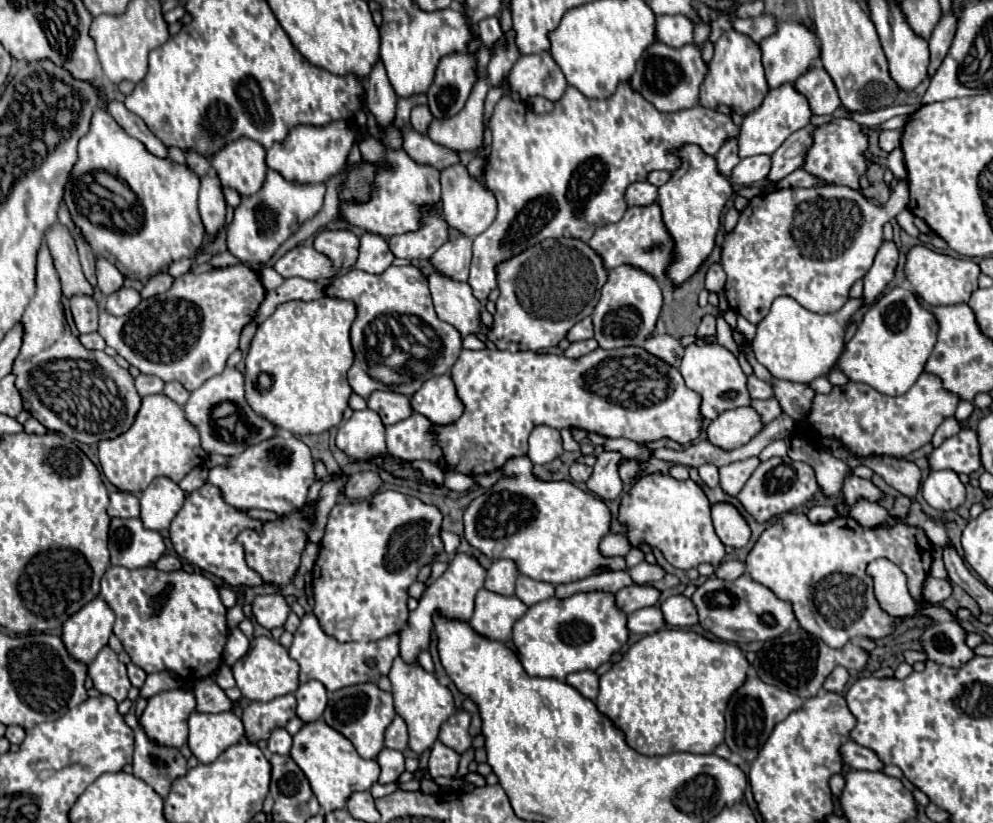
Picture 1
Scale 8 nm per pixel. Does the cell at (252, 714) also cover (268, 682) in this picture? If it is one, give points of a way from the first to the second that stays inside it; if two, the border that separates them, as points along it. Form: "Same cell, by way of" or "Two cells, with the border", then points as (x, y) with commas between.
Two cells, with the border (247, 701), (258, 701), (261, 703), (267, 703), (267, 701), (272, 701), (277, 697), (281, 697), (281, 695), (288, 695), (289, 693), (295, 694)

